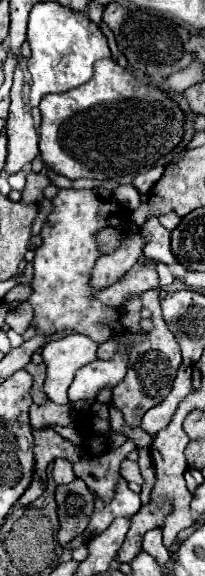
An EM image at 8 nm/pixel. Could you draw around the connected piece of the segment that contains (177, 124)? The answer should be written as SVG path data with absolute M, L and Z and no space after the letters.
M112 58L100 60L100 64L96 64L96 72L88 84L60 94L46 94L40 102L40 112L40 156L56 174L62 174L70 180L118 180L126 174L150 168L182 140L184 114L180 112L180 108L162 90L146 84L138 86L136 76L120 68Z

